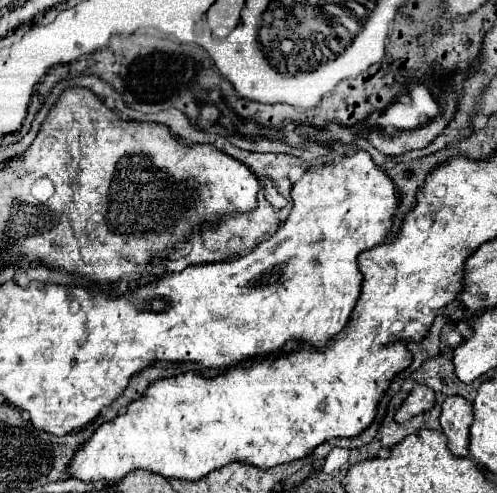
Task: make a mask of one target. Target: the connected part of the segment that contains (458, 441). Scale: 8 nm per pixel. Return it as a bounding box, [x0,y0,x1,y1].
[441,396,473,456]

